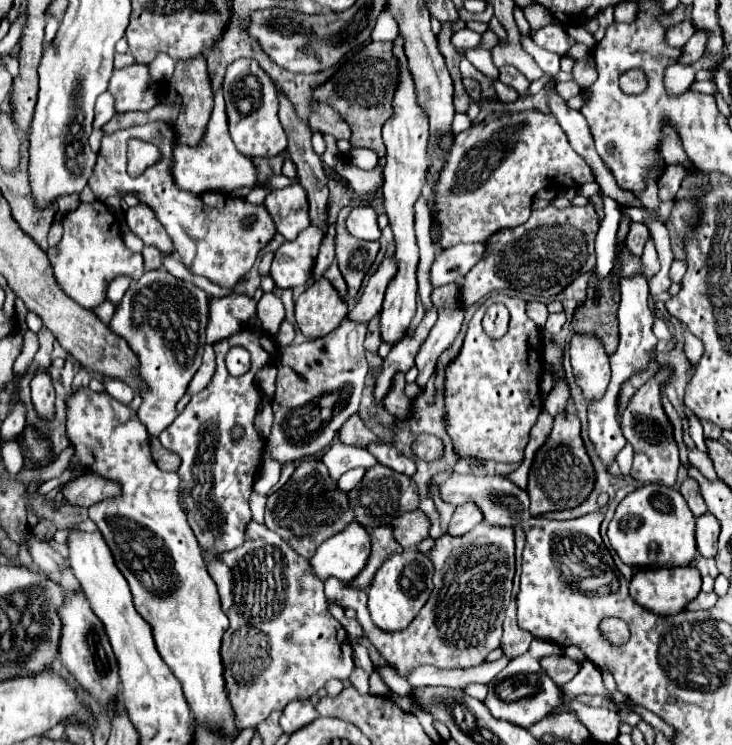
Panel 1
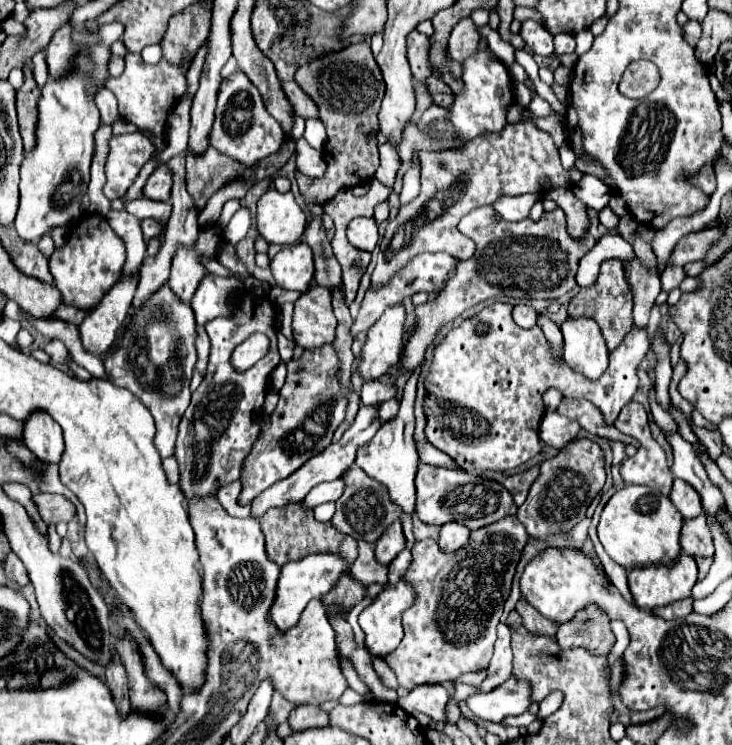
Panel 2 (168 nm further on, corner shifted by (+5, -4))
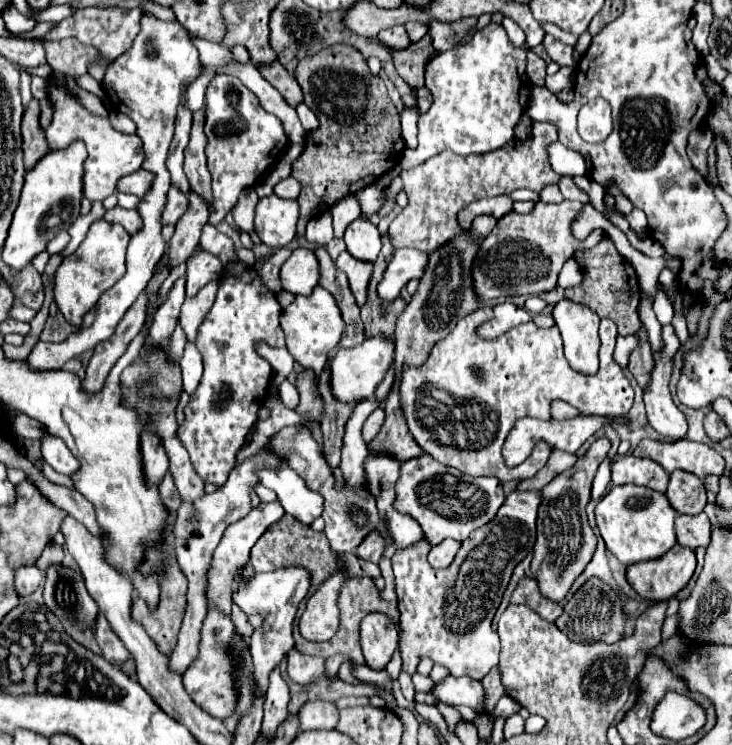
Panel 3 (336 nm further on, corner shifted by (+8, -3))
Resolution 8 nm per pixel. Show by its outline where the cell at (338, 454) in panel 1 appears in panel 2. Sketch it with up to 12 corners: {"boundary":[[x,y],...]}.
{"boundary":[[327,502],[314,509],[319,522],[328,522],[335,513],[335,503]]}

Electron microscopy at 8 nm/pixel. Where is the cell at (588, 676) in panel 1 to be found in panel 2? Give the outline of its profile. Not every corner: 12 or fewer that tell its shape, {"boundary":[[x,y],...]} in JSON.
{"boundary":[[550,693],[538,709],[538,719],[554,713],[562,703],[562,693]]}

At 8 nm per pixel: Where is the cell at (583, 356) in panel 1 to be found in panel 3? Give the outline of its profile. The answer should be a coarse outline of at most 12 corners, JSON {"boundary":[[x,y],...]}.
{"boundary":[[561,300],[553,308],[569,366],[599,368],[599,316]]}

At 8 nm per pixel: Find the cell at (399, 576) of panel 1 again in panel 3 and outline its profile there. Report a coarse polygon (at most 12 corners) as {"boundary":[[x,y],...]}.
{"boundary":[[371,612],[361,622],[369,668],[383,670],[397,650],[397,622]]}

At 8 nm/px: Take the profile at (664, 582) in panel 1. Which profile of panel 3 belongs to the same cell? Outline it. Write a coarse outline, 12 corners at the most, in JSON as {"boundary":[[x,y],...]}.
{"boundary":[[675,544],[627,566],[643,600],[661,602],[691,580],[695,552]]}

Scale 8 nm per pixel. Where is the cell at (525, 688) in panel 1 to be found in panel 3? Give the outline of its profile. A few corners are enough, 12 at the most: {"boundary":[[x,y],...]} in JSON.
{"boundary":[[449,676],[433,688],[447,704],[483,708],[483,686],[477,680]]}

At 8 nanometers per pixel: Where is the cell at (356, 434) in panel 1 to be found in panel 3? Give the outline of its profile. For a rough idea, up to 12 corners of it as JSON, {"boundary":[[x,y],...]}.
{"boundary":[[327,362],[319,376],[321,432],[329,466],[339,466],[343,426],[355,406],[335,400]]}

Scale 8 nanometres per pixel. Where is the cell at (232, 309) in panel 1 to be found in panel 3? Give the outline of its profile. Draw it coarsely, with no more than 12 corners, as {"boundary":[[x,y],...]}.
{"boundary":[[209,252],[187,260],[187,298],[219,278],[223,266]]}

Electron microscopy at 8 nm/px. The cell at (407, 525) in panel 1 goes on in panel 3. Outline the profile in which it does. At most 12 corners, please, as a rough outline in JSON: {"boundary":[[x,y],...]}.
{"boundary":[[371,532],[355,550],[363,560],[379,562],[385,550],[381,532]]}

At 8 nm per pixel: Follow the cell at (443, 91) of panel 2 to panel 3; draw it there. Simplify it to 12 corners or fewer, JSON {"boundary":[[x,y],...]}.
{"boundary":[[425,86],[417,88],[419,112],[427,112],[433,102]]}

